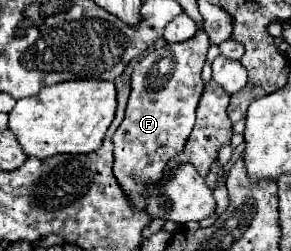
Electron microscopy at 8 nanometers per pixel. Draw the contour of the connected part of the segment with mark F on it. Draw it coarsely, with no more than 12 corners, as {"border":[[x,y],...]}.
{"border":[[208,36],[134,66],[114,176],[144,208],[186,146]]}

